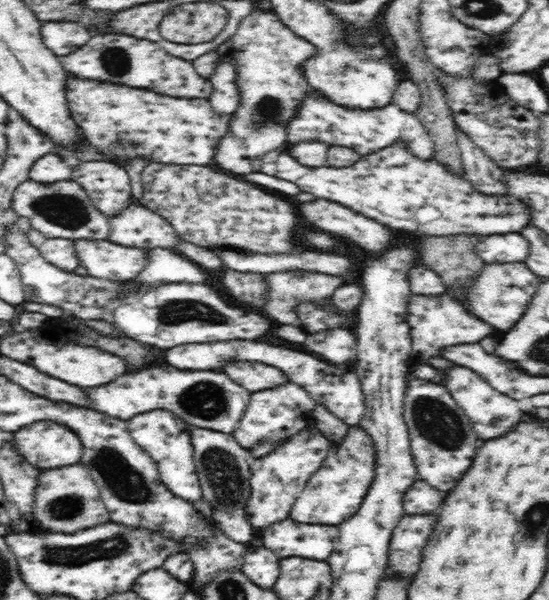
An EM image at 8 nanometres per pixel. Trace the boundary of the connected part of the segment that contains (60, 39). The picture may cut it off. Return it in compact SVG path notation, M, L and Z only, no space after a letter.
M47 22L41 25L40 30L43 42L51 48L57 56L67 56L85 42L89 42L91 32L73 22Z

